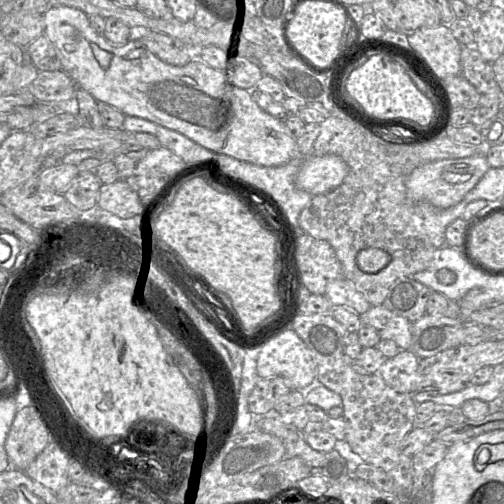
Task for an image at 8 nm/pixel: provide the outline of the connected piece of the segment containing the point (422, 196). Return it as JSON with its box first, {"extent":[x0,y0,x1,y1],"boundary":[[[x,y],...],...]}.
{"extent":[406,154,490,209],"boundary":[[[484,154],[458,159],[443,159],[416,167],[406,178],[408,198],[414,202],[427,202],[438,209],[450,208],[461,202],[490,169]]]}

